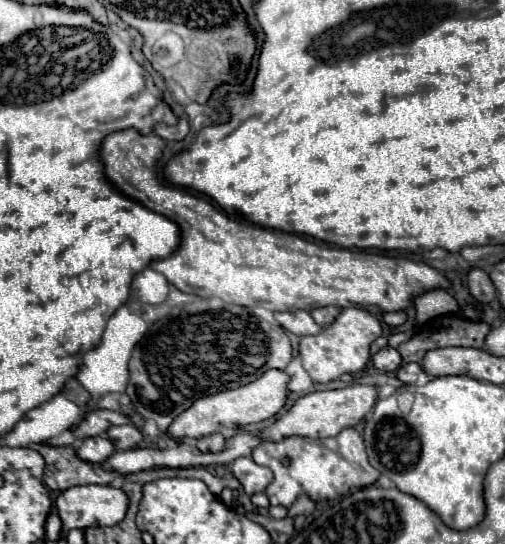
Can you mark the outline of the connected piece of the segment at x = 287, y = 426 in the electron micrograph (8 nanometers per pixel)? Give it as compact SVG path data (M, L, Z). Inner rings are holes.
M353 384L339 390L311 392L295 400L295 404L273 426L263 428L259 434L271 442L279 442L287 436L309 436L309 438L337 436L341 430L357 426L365 418L365 414L373 410L377 398L379 398L377 386L369 386L369 384Z

